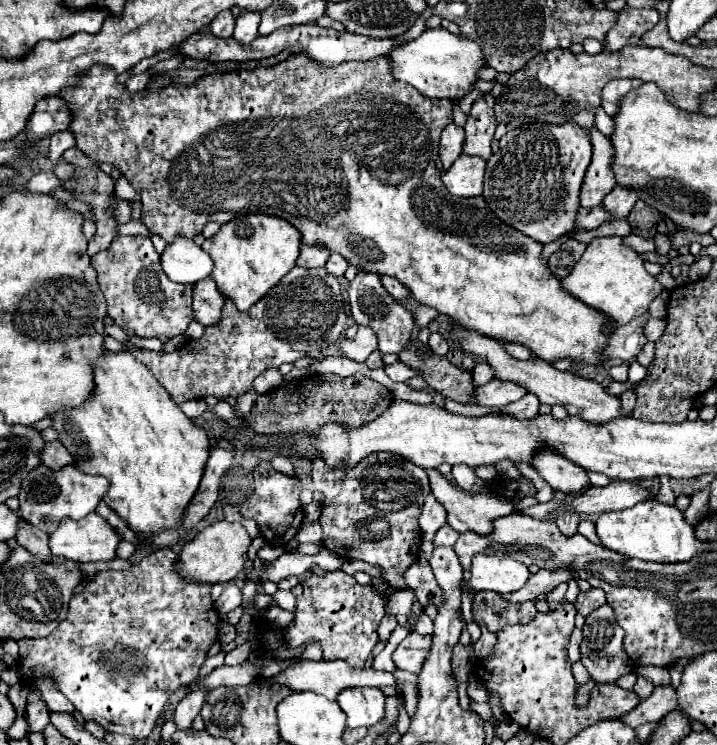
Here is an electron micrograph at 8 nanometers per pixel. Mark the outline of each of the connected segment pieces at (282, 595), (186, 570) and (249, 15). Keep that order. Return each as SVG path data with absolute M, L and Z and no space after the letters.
M276 592L276 594L274 594L274 600L276 600L276 604L278 604L280 608L284 608L284 610L294 612L294 608L296 608L296 596L294 596L292 592Z
M216 522L194 536L194 540L186 542L180 552L180 574L188 576L188 580L208 582L208 584L224 584L238 576L248 562L248 548L252 538L240 522Z
M246 12L236 18L234 28L234 40L242 46L250 44L258 36L258 24L260 24L260 12Z

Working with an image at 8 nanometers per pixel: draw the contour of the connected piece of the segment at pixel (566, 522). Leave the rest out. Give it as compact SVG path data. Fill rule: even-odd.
M572 514L572 516L560 516L560 520L556 524L558 524L560 532L564 532L564 536L570 538L578 532L578 522L580 522L580 518L576 514Z

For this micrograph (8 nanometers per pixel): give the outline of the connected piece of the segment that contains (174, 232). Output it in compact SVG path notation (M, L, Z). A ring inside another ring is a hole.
M292 54L292 56L288 56L284 62L272 66L272 68L238 70L238 72L212 72L212 74L206 74L206 76L198 78L194 84L176 84L176 82L172 82L172 84L168 84L168 86L164 86L164 88L158 88L156 92L152 92L152 90L148 90L148 88L142 90L142 92L130 92L130 90L126 88L126 84L120 84L120 82L118 82L118 74L112 72L112 68L108 68L108 66L104 66L104 64L94 64L94 66L90 66L90 68L84 72L84 76L80 76L80 84L74 84L74 86L64 88L58 96L60 96L64 102L68 102L68 108L70 108L70 112L72 112L68 130L74 134L76 146L78 146L86 156L90 156L92 160L110 162L114 168L118 168L118 170L122 172L122 176L126 176L126 180L130 182L130 186L142 196L142 224L146 224L146 228L148 228L152 234L158 234L158 236L160 236L162 240L166 240L168 244L174 242L174 238L178 238L178 236L194 238L196 234L202 232L202 228L204 228L206 222L210 222L210 220L214 220L214 222L218 222L218 224L224 224L224 222L230 222L232 218L236 218L236 216L240 216L240 214L256 214L256 212L258 212L258 214L274 214L274 216L280 216L280 218L288 220L292 226L296 226L296 228L300 230L300 234L302 234L302 242L304 242L304 244L324 244L330 252L340 252L350 264L356 264L356 266L360 266L360 268L366 270L366 272L378 272L378 274L394 276L396 280L400 280L400 282L412 292L412 296L414 296L418 302L422 302L422 304L426 304L426 306L432 306L432 308L436 308L440 314L446 314L446 316L458 320L458 322L464 324L464 328L468 328L468 330L480 332L480 334L490 336L490 338L496 338L496 340L522 344L522 346L530 348L536 358L542 358L542 360L546 360L546 362L556 362L556 360L570 358L570 360L576 362L576 364L608 366L608 364L610 364L610 358L606 358L602 352L604 352L604 348L608 346L610 336L614 334L614 330L610 328L612 322L608 322L608 316L602 316L602 312L598 312L596 308L588 308L588 304L584 304L582 300L576 300L576 296L570 296L568 292L564 292L562 280L560 280L558 276L554 276L546 264L542 264L542 248L544 248L544 246L542 246L540 242L532 240L530 236L526 236L524 232L518 232L516 228L506 226L506 224L488 208L488 204L486 204L486 200L484 200L482 196L478 196L478 198L458 198L458 196L452 196L452 194L444 188L444 184L442 184L442 180L440 180L440 172L436 170L436 160L438 160L438 140L440 140L440 132L444 130L446 124L452 122L452 100L432 100L432 98L428 98L428 96L422 96L422 94L416 92L416 88L412 88L410 84L404 84L404 82L400 82L400 80L394 80L394 76L390 74L390 70L392 70L392 62L388 60L388 56L380 56L380 58L374 58L374 60L366 60L366 62L344 62L344 64L340 64L340 66L328 68L328 66L316 64L316 62L314 62L312 58L308 58L306 54Z

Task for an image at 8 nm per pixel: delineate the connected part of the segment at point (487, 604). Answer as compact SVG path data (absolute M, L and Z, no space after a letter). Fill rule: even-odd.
M476 592L474 606L472 606L472 620L476 624L484 624L490 632L498 632L506 626L514 624L528 624L538 614L536 604L532 600L514 604L504 600L496 592Z

